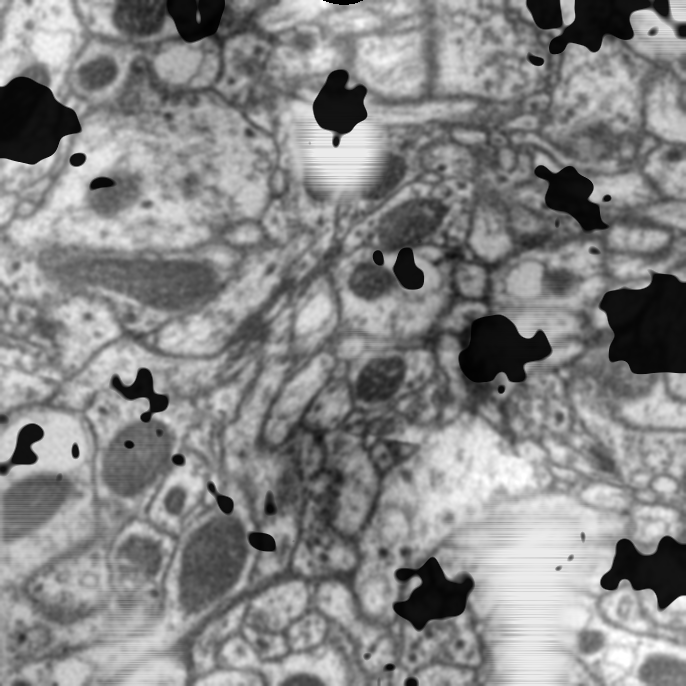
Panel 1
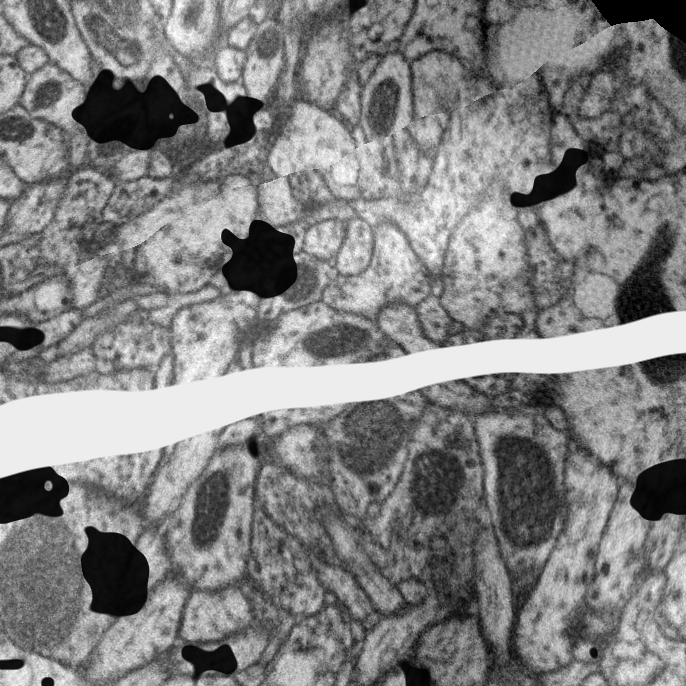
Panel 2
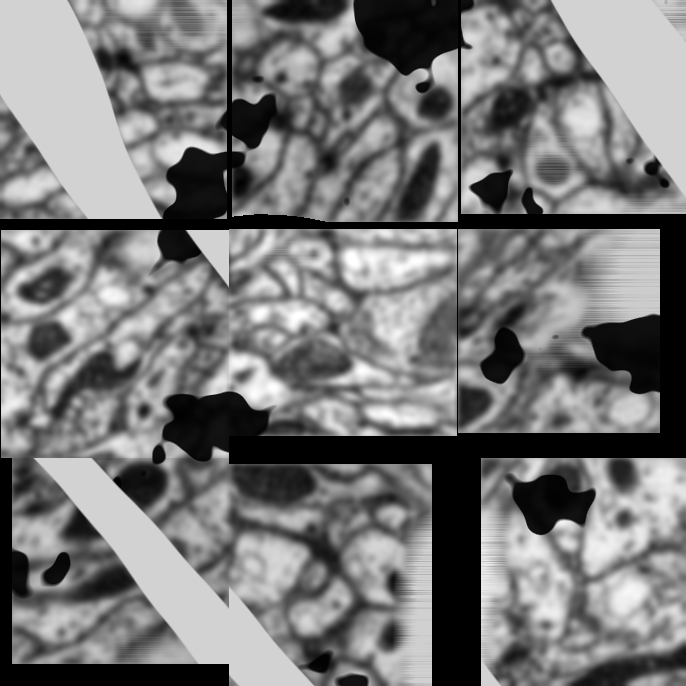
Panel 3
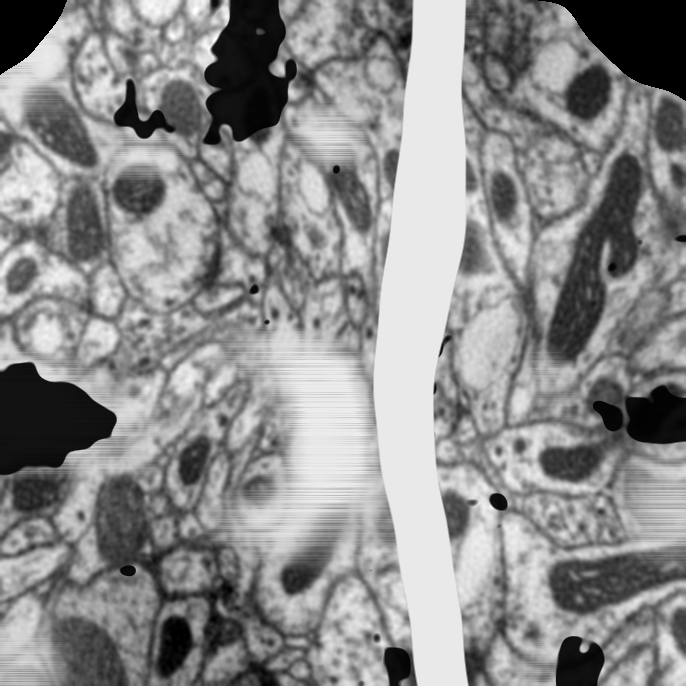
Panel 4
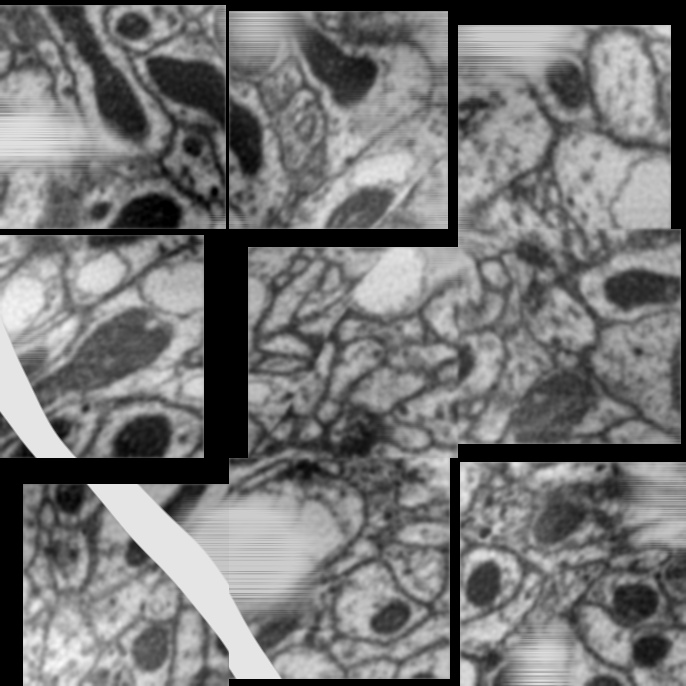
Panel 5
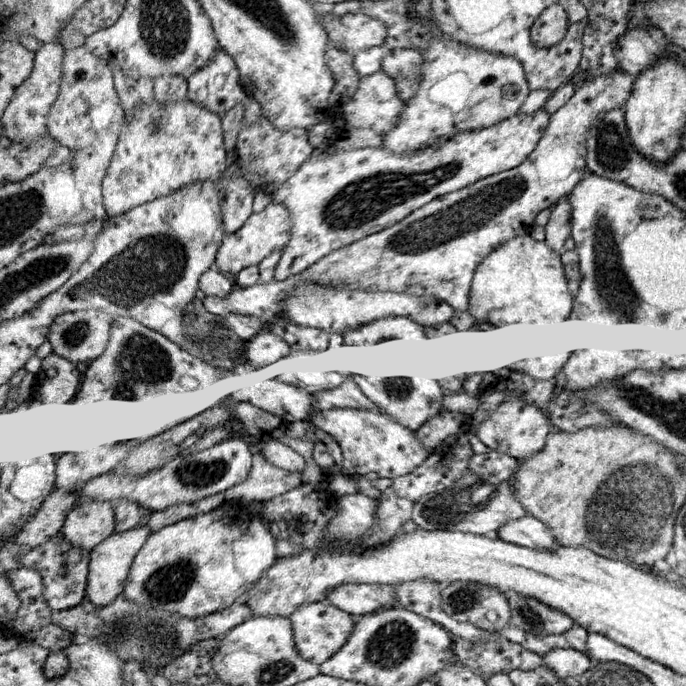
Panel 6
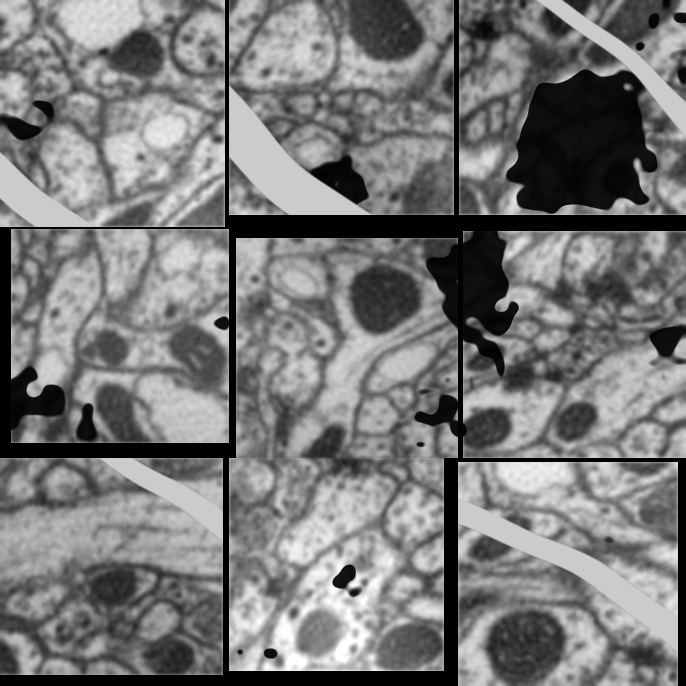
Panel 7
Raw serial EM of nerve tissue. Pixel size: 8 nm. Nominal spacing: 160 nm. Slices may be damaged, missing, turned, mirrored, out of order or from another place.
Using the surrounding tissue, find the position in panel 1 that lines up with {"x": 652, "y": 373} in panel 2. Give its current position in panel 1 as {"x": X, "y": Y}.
{"x": 148, "y": 178}

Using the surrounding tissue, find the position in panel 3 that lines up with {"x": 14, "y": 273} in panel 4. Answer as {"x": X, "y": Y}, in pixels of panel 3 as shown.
{"x": 550, "y": 171}

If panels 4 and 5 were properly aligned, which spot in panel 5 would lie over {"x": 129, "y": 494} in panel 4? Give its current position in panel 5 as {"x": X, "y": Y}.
{"x": 538, "y": 411}

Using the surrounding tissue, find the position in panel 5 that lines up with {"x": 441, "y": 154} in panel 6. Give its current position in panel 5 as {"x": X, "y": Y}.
{"x": 386, "y": 162}

